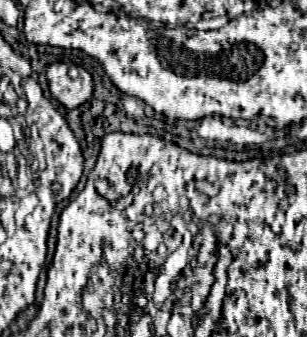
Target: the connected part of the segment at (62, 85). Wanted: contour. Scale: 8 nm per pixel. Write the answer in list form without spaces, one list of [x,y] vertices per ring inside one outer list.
[[[55,62],[55,64],[47,66],[47,82],[49,82],[51,94],[53,94],[53,98],[59,100],[67,110],[81,106],[83,102],[87,102],[87,100],[93,96],[93,80],[91,80],[91,74],[89,74],[85,68],[77,68],[77,70],[79,70],[79,74],[77,74],[75,78],[71,78],[67,64]]]

